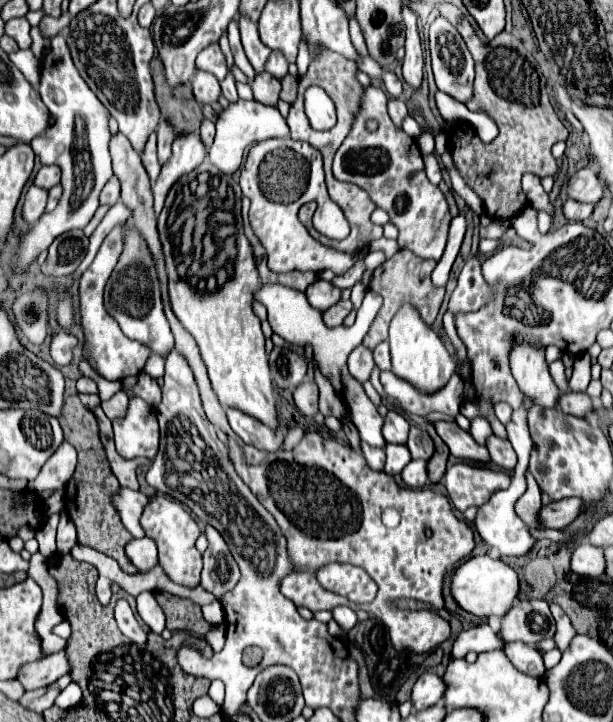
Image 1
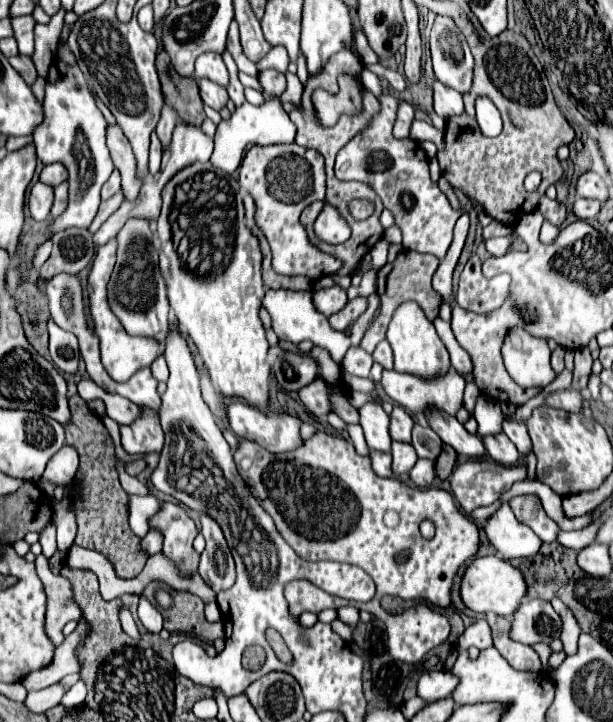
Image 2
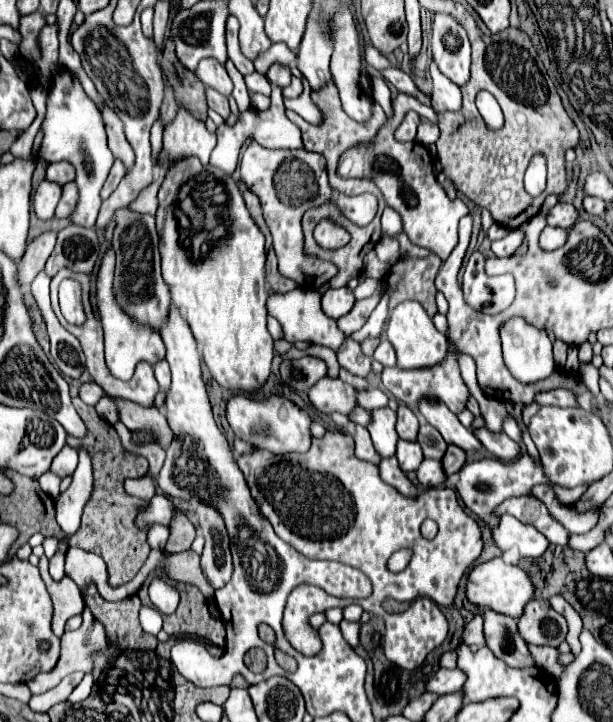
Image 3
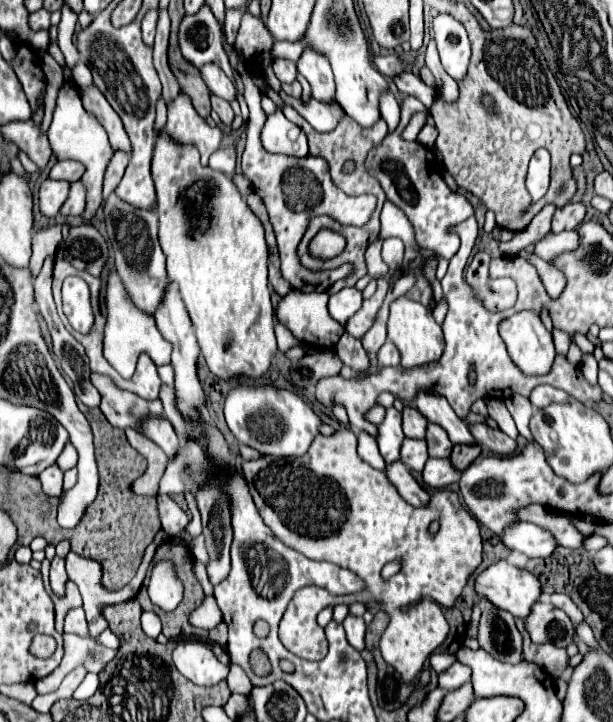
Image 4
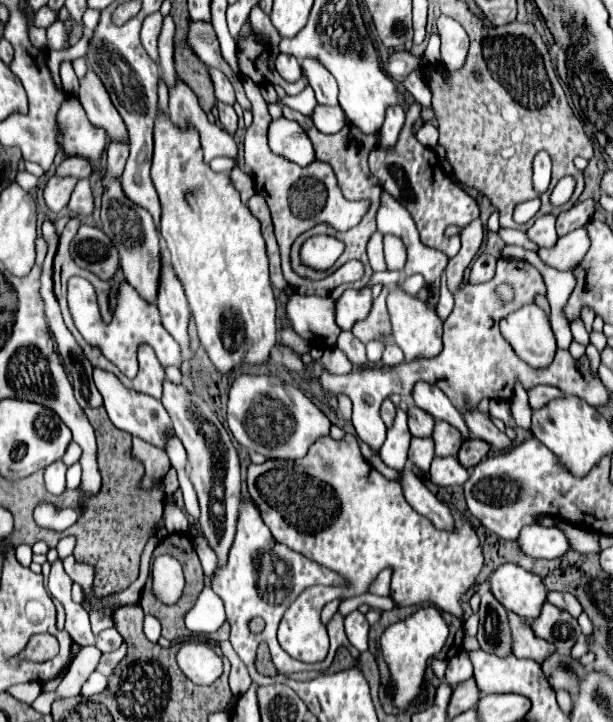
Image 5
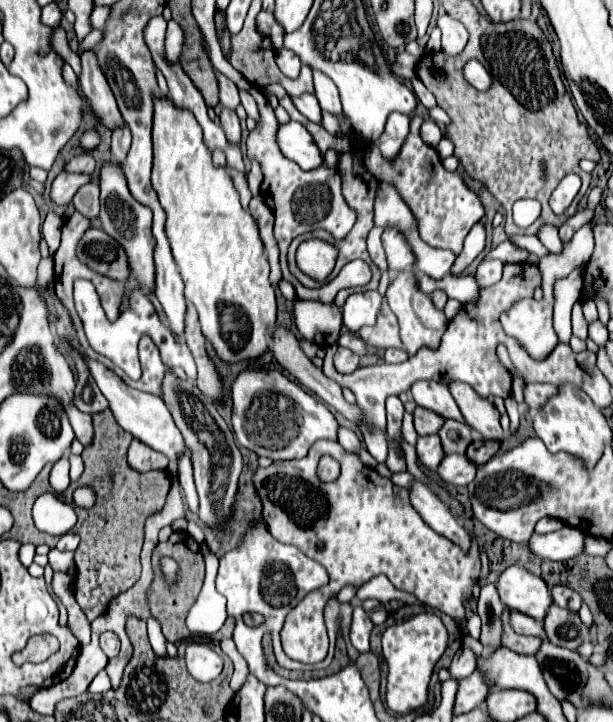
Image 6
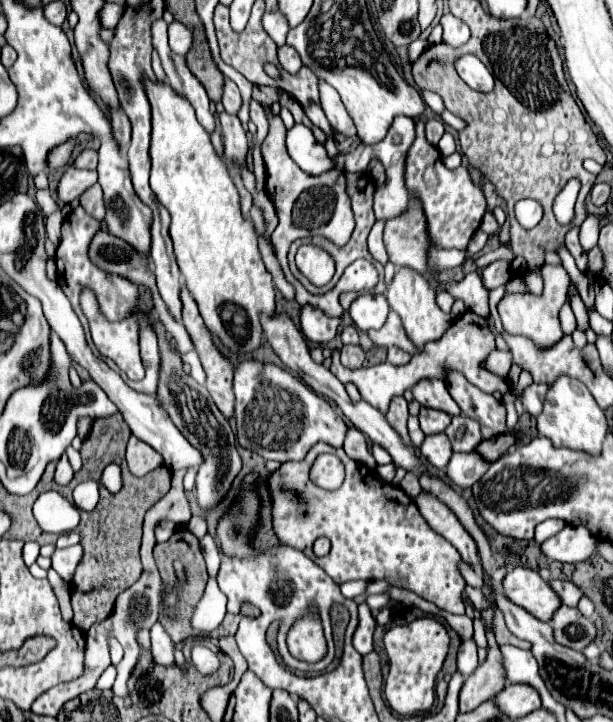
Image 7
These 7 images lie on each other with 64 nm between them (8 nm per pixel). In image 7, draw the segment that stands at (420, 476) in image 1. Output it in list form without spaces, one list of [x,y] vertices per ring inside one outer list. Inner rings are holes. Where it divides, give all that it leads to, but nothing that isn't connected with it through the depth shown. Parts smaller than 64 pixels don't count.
[[[470,452],[470,454],[454,454],[452,462],[446,468],[448,478],[462,486],[462,488],[472,488],[490,468],[492,462],[484,460],[478,452]]]

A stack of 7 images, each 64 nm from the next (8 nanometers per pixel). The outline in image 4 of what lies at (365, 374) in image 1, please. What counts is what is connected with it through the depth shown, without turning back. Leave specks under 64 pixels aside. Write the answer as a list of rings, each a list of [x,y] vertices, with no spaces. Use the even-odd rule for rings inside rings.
[[[344,332],[334,348],[340,356],[340,360],[344,360],[344,364],[348,368],[352,368],[354,372],[366,372],[370,368],[370,360],[366,356],[366,350],[362,348],[362,342],[356,340],[354,336],[350,336],[348,332]]]

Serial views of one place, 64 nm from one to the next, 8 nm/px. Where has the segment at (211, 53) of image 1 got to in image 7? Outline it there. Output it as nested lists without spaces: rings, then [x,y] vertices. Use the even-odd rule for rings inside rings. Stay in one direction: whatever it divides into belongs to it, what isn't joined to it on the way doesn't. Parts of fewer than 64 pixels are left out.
[[[226,80],[224,84],[224,94],[222,94],[222,104],[224,104],[224,110],[232,116],[238,114],[240,106],[242,106],[242,100],[240,100],[240,90],[236,88],[236,84],[232,80]]]

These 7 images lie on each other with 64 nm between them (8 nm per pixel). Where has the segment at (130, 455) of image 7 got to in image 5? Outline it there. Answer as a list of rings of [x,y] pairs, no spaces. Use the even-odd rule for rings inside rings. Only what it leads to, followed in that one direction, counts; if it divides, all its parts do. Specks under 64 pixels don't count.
[[[132,438],[132,456],[144,464],[148,478],[164,478],[170,470],[168,454],[140,438]]]

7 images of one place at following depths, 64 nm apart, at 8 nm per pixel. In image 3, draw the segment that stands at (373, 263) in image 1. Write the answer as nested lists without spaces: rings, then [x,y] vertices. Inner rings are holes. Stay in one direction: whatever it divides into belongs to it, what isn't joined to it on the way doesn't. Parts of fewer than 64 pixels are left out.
[[[382,236],[380,242],[376,244],[376,254],[382,262],[388,262],[390,266],[396,264],[400,258],[402,258],[402,252],[400,252],[400,244],[396,238],[388,238],[388,236]]]

